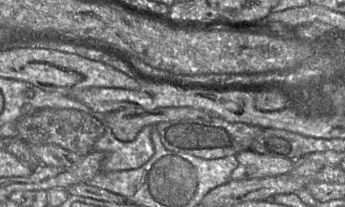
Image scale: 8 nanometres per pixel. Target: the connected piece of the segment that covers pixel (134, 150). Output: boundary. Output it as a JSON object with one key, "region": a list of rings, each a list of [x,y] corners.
{"region":[[[145,126],[133,141],[122,142],[110,129],[106,129],[93,148],[94,151],[107,153],[103,171],[122,171],[143,166],[154,154],[151,132],[152,126]]]}

